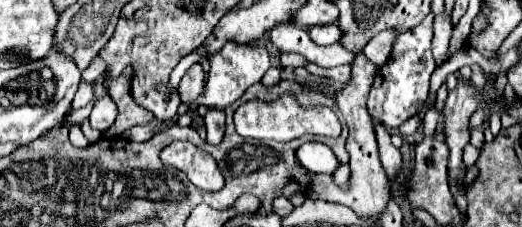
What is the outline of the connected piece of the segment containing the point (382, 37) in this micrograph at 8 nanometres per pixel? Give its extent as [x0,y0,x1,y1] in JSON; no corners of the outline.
[365,31,397,65]

